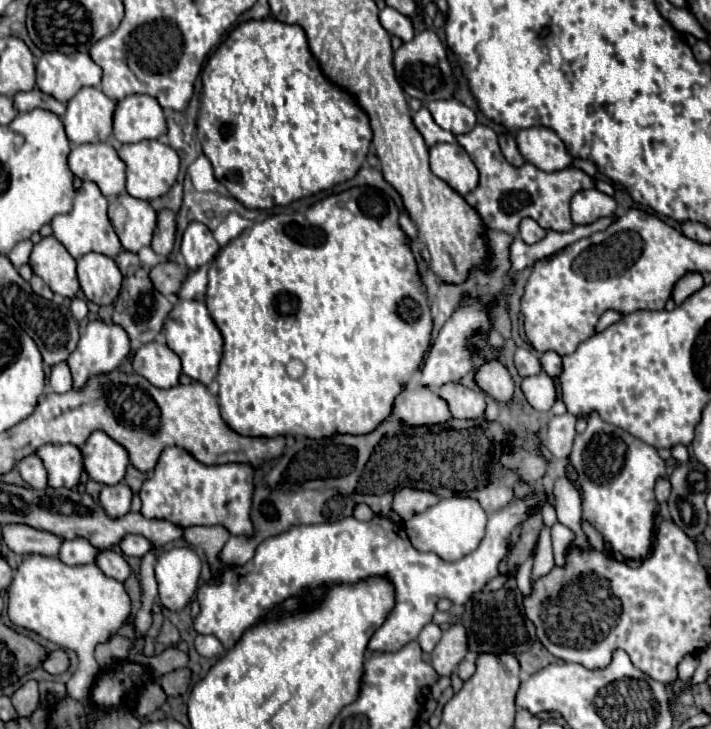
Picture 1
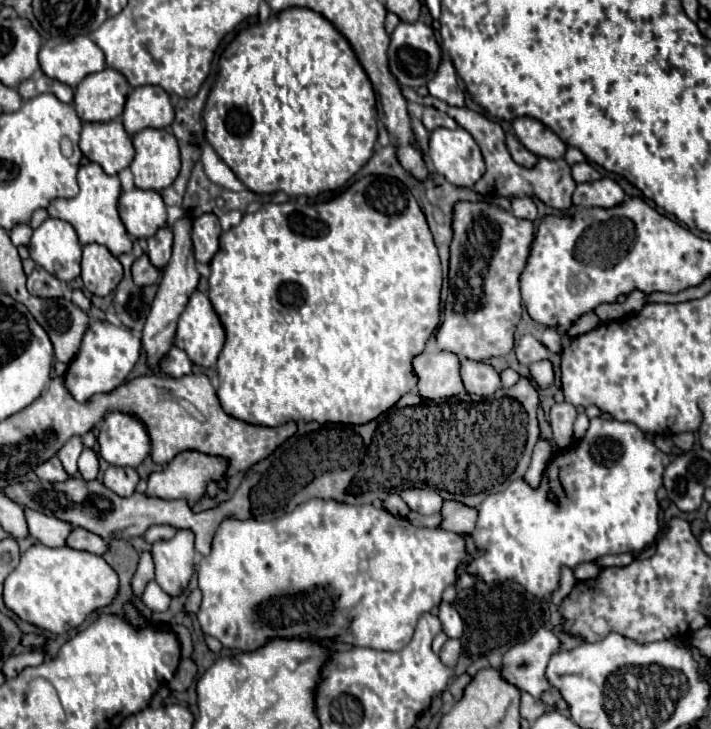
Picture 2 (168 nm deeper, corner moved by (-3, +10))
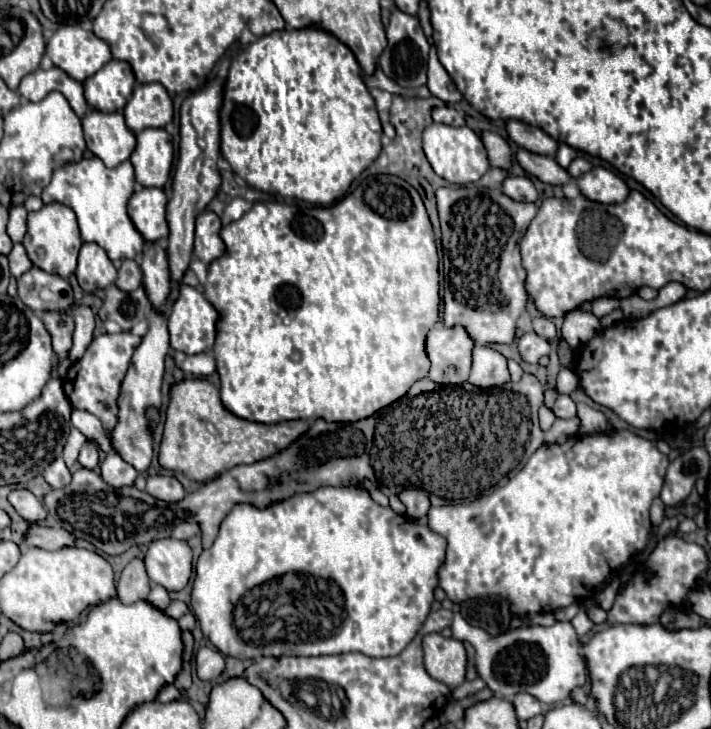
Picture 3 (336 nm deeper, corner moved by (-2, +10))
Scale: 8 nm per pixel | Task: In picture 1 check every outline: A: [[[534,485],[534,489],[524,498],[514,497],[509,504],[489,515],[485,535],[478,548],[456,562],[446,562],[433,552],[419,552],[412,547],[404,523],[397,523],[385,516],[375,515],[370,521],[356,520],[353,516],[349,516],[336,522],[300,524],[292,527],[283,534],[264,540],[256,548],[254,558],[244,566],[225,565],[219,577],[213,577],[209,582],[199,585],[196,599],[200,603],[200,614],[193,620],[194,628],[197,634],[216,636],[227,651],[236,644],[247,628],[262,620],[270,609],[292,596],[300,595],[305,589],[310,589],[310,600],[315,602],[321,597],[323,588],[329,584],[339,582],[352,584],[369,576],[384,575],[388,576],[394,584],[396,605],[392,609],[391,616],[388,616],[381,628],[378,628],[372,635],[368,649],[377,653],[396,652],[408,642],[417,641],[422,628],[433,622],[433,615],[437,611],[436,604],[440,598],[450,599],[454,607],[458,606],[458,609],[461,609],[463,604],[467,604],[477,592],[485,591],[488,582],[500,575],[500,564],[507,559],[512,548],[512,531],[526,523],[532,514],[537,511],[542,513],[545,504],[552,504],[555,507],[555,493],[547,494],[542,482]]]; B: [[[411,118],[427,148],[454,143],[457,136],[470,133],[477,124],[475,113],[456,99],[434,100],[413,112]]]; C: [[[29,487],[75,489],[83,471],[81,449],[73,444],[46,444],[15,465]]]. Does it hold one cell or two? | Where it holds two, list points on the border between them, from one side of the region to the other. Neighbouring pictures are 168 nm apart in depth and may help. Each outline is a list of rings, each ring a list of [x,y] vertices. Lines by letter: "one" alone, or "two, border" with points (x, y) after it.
A: one
B: two, border (427, 105), (431, 117), (444, 130), (449, 131), (455, 137)
C: two, border (35, 454), (39, 457), (46, 473), (48, 487)

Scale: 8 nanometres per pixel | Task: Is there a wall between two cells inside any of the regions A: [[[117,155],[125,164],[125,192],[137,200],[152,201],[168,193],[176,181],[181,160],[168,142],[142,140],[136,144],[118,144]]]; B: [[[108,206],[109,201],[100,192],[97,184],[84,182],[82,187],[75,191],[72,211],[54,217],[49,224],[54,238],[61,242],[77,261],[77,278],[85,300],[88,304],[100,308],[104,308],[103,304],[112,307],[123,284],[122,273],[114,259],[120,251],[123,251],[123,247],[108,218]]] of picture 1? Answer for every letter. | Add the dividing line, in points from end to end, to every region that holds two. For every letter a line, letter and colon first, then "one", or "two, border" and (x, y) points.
A: one
B: two, border (113, 258), (104, 253), (89, 251), (77, 261)

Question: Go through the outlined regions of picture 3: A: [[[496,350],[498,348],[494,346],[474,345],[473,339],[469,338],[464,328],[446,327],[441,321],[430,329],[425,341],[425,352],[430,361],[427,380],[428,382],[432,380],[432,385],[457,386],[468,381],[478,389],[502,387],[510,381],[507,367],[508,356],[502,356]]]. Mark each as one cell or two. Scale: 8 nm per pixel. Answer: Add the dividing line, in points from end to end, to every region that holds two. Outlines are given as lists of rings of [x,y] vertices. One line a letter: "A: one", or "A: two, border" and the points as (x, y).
A: two, border (474, 345), (471, 352), (468, 380)

